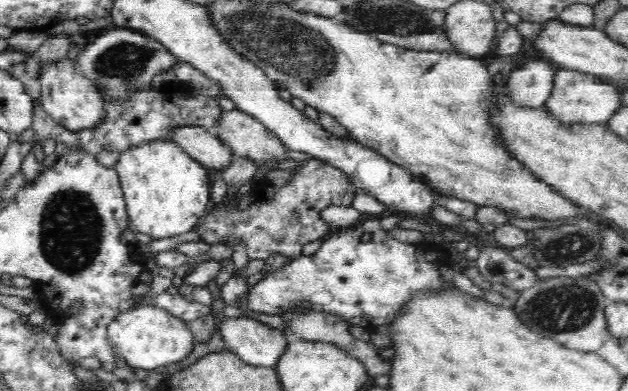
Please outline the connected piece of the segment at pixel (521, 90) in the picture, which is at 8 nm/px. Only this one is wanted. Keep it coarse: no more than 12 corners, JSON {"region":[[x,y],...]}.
{"region":[[535,59],[511,71],[507,93],[524,107],[546,103],[558,67]]}

